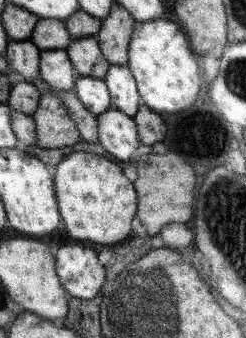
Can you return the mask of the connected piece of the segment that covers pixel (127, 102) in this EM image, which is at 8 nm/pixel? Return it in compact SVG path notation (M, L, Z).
M109 66L104 79L109 96L112 98L112 107L128 114L131 118L139 111L141 96L137 92L137 84L130 73L128 66Z

